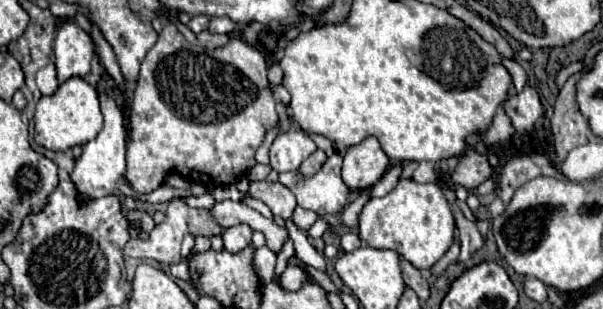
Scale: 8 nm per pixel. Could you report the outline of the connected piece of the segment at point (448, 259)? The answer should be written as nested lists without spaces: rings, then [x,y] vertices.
[[[456,236],[453,244],[444,254],[444,256],[433,266],[432,273],[434,275],[441,274],[449,264],[454,263],[460,254],[460,240]]]

